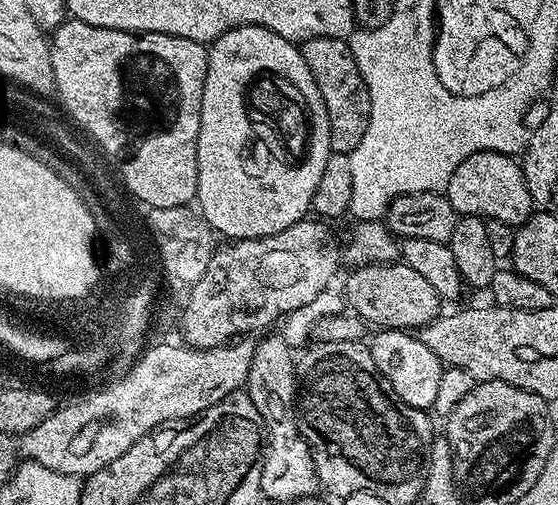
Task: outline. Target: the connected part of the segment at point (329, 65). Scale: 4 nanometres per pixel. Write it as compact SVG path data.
M315 36L303 41L299 49L302 58L306 58L306 66L310 66L310 74L314 74L314 82L326 106L332 151L350 154L358 142L362 142L362 134L366 134L370 98L366 82L358 70L358 64L354 62L354 54L348 48L348 41L344 38Z

